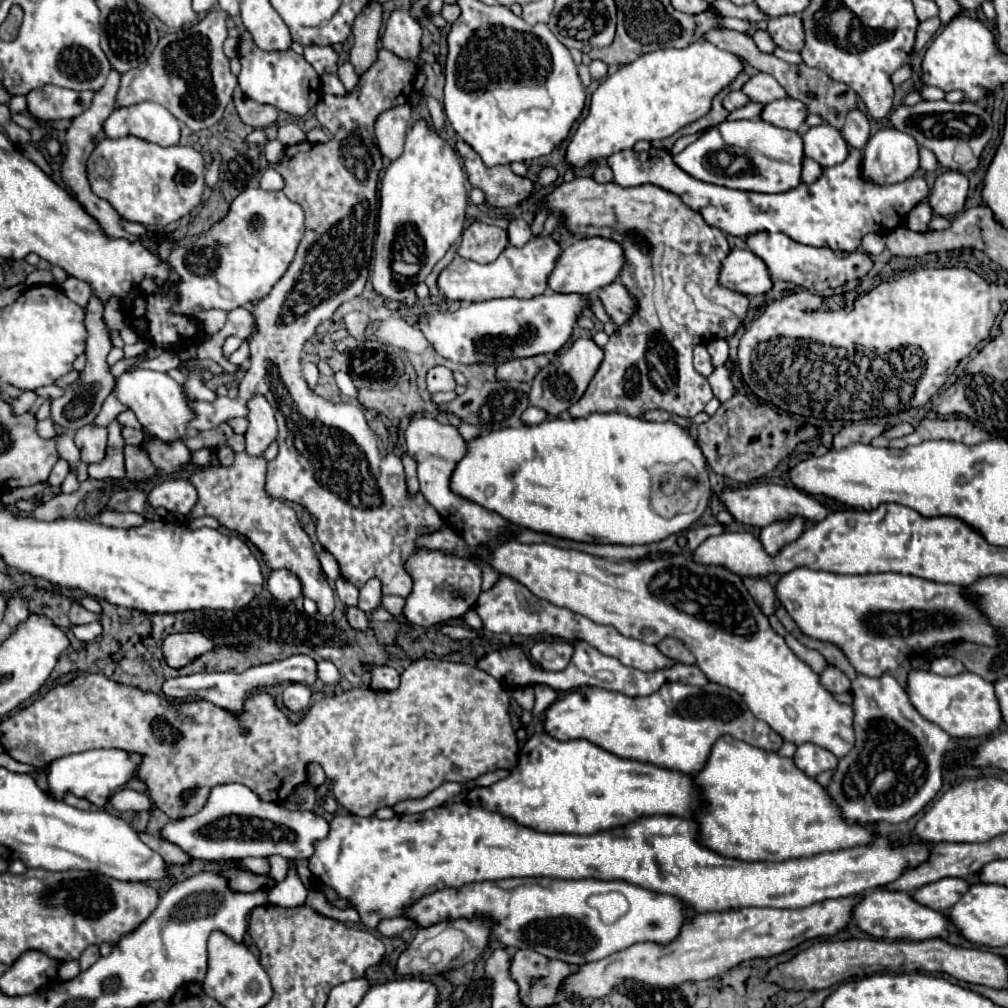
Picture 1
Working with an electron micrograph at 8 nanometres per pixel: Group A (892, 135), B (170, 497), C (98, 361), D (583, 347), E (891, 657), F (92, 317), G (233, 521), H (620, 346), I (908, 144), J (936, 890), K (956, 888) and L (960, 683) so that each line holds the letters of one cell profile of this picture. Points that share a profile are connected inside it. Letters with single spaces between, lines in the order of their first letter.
A I
B
C F
D
E
G
H
J K
L

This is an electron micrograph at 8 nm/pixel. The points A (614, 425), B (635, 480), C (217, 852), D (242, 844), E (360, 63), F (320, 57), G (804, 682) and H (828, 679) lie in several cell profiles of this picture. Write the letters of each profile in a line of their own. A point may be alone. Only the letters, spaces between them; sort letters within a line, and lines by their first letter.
A B
C D
E
F
G
H

